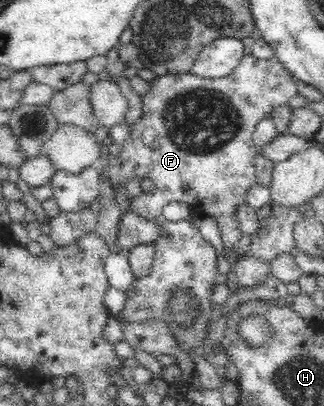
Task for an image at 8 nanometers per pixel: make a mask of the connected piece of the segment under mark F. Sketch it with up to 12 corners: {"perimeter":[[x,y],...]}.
{"perimeter":[[274,56],[218,79],[155,77],[99,170],[187,203],[223,246],[258,182],[257,124],[299,91]]}

